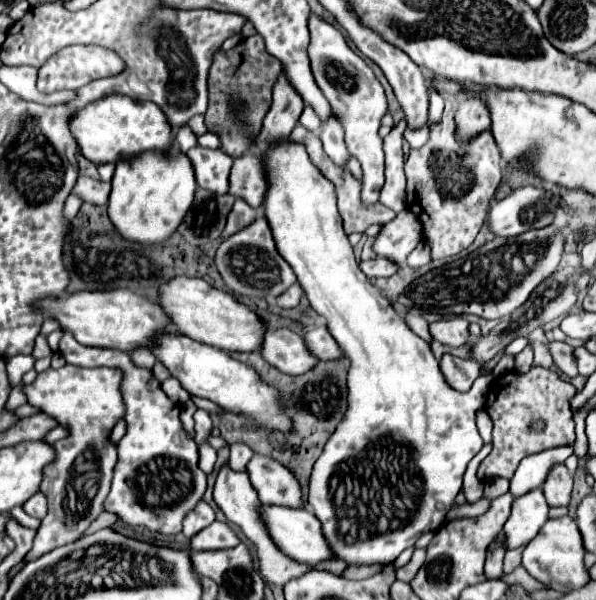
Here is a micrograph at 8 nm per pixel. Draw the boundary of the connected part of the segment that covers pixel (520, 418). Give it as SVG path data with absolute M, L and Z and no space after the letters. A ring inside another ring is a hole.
M531 367L531 371L525 375L509 371L501 377L495 377L495 381L491 381L489 385L489 395L485 403L485 411L493 421L493 451L481 461L477 477L483 483L485 479L495 477L511 479L523 457L561 445L573 445L575 441L573 417L567 405L571 397L573 385L559 383L557 373L543 367ZM533 421L543 421L545 423L543 431L531 431Z

